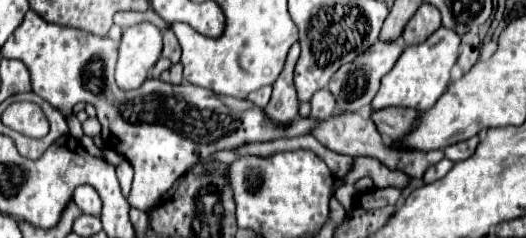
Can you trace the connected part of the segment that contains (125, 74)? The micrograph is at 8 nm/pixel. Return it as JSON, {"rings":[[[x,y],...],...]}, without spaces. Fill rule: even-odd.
{"rings":[[[139,23],[123,31],[119,59],[115,67],[115,83],[123,91],[139,87],[147,71],[161,55],[161,31],[153,23]]]}

